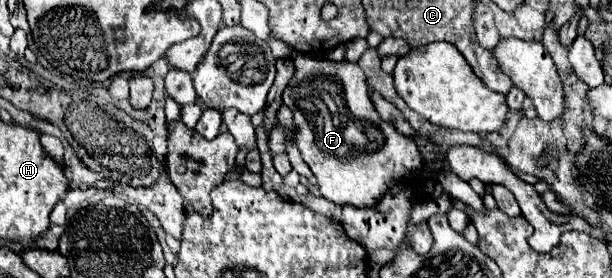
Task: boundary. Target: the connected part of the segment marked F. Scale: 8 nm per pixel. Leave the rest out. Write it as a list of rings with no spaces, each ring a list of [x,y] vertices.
[[[295,54],[293,62],[295,76],[283,92],[283,102],[293,110],[299,130],[297,148],[325,200],[339,206],[373,208],[391,186],[423,168],[417,144],[401,136],[375,112],[365,74],[357,64],[331,62],[309,54]]]

